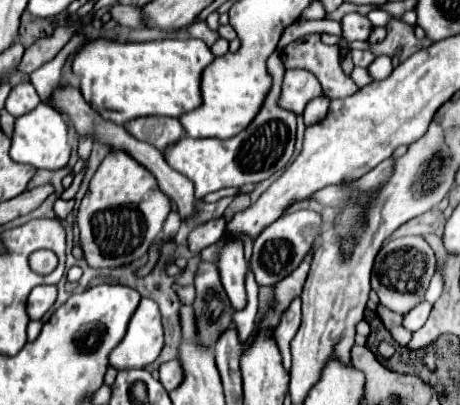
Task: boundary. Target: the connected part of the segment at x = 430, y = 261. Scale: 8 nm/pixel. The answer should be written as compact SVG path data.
M402 237L388 241L376 255L372 269L372 289L378 293L380 303L390 311L410 313L424 301L426 287L436 271L436 255L424 237Z

